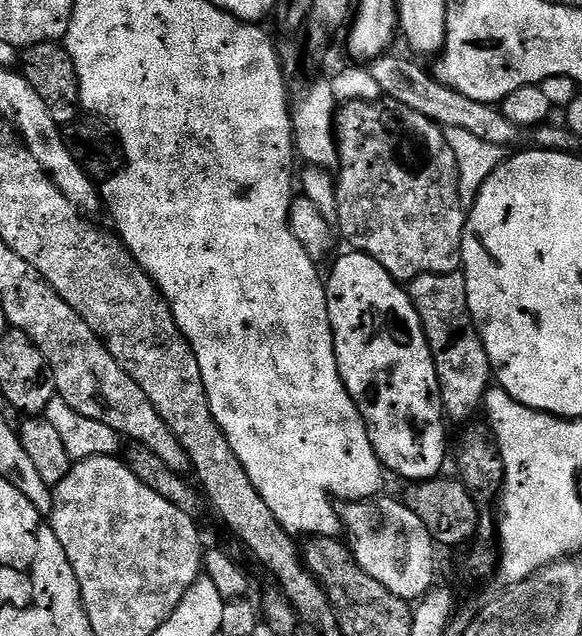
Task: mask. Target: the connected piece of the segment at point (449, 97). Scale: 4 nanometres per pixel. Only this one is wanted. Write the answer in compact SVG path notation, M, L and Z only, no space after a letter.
M386 54L370 63L369 71L372 78L376 80L380 91L390 101L405 104L407 108L420 112L441 127L464 128L465 131L472 132L473 136L485 140L486 143L509 148L509 145L518 140L521 134L520 127L506 120L503 112L496 105L461 96L459 92L440 82L428 69L423 70L413 62L414 59L407 58L395 58L393 54Z

